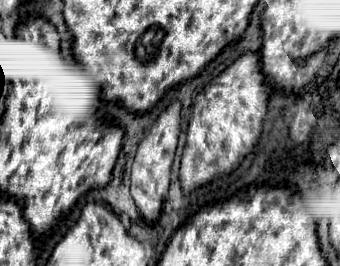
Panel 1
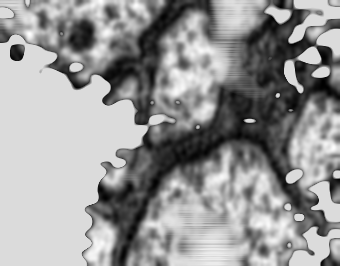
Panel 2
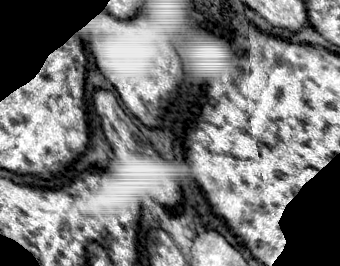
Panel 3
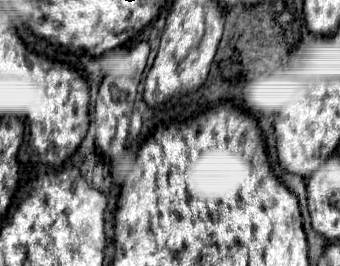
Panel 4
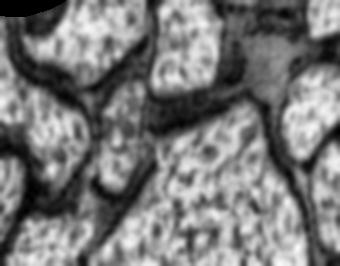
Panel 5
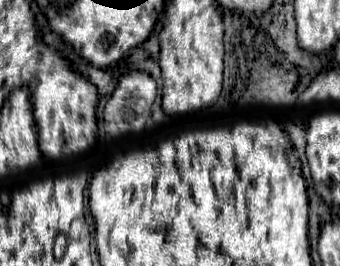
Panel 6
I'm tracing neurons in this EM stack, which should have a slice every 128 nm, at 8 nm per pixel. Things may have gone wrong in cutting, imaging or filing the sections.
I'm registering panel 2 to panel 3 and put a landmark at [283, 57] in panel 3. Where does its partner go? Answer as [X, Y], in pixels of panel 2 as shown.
[276, 197]

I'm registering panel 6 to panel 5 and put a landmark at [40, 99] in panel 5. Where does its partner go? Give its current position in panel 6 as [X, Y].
[49, 76]

